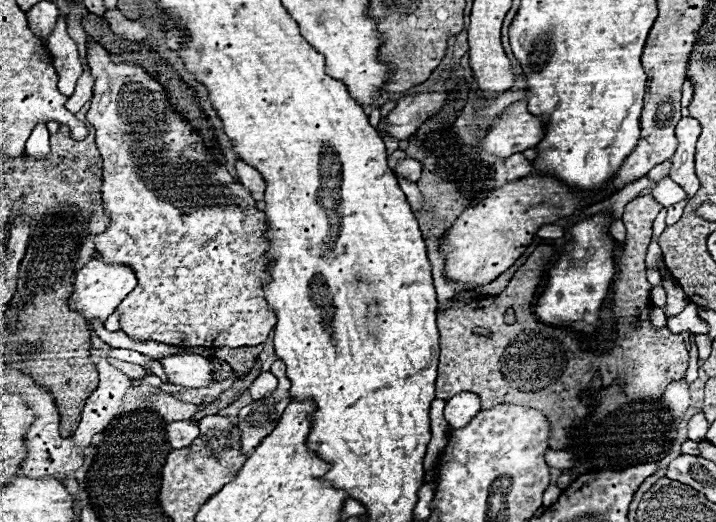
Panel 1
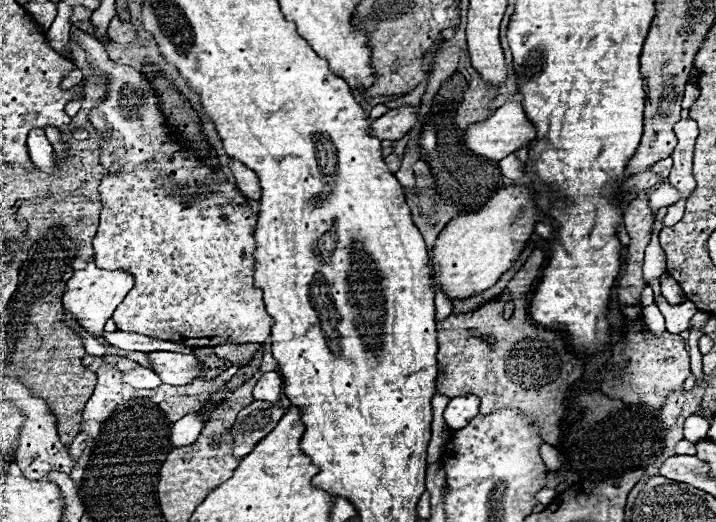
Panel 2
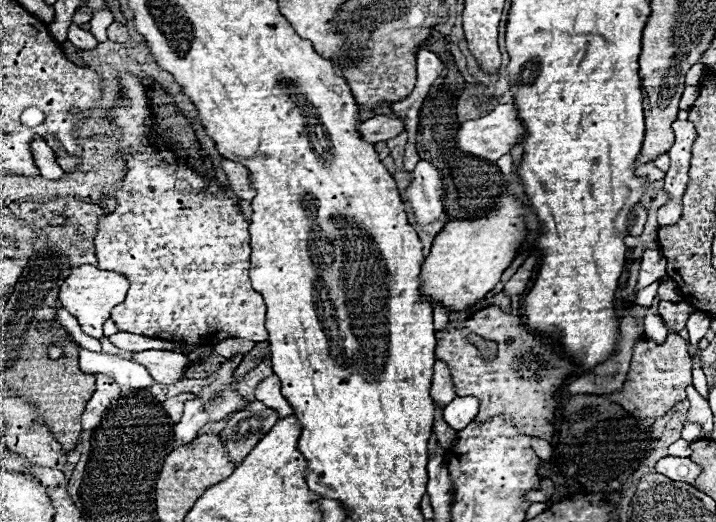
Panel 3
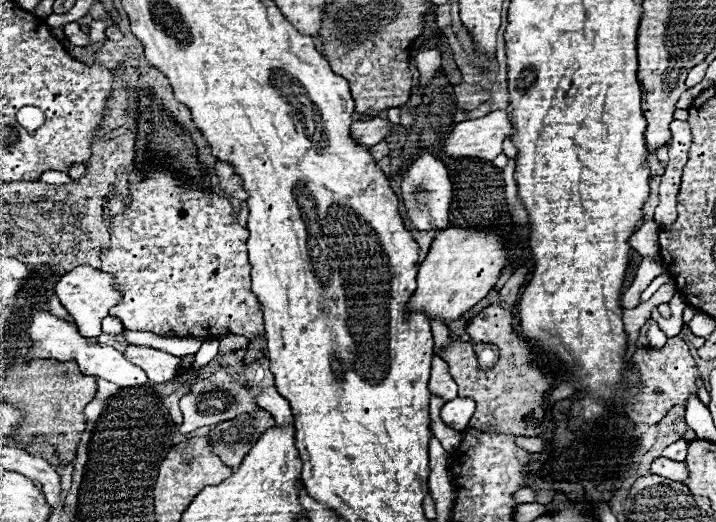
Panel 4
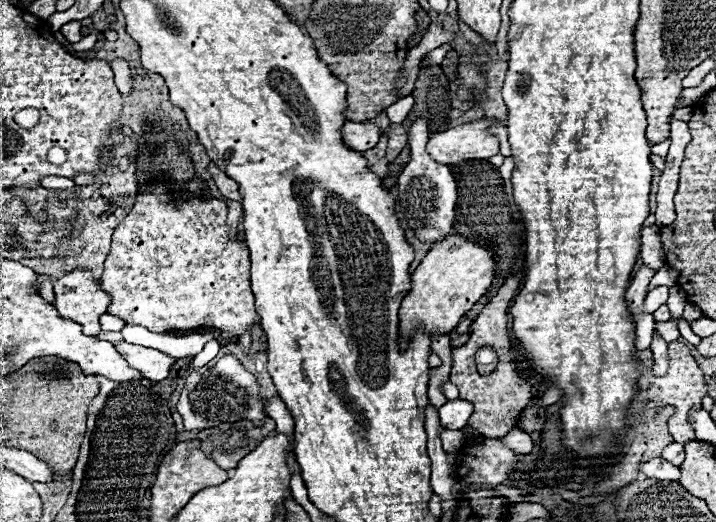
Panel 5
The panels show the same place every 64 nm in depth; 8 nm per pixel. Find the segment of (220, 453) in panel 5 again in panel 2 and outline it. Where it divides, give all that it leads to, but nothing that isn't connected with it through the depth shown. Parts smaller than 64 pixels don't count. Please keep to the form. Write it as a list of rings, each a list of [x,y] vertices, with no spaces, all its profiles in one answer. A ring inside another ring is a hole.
[[[284,390],[280,392],[278,404],[256,400],[252,404],[244,406],[238,412],[236,422],[230,428],[232,436],[234,436],[234,456],[242,458],[242,456],[250,454],[254,450],[256,442],[260,442],[270,430],[274,430],[276,422],[280,422],[280,418],[284,416],[288,406],[290,406],[290,400],[286,398]]]

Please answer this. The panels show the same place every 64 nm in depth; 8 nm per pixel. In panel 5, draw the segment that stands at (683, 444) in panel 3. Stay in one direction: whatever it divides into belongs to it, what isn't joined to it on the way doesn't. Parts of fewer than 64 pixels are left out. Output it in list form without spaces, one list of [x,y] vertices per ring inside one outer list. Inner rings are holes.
[[[672,442],[672,444],[668,444],[668,446],[664,448],[662,456],[664,456],[668,462],[680,466],[680,464],[684,462],[684,446],[680,446],[678,442]]]

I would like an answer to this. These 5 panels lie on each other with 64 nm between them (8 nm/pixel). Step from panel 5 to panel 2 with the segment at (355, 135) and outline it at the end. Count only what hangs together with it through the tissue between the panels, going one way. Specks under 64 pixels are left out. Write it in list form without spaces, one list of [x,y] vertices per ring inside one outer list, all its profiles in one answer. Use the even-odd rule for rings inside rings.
[[[402,106],[396,110],[388,110],[384,116],[380,116],[370,124],[372,136],[380,140],[400,140],[412,130],[418,116],[420,116],[420,108],[416,106]]]

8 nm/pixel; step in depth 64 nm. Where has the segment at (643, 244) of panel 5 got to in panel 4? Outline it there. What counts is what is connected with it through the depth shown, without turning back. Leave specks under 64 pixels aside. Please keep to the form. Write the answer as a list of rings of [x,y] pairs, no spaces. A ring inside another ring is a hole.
[[[648,220],[642,224],[642,228],[638,232],[632,234],[632,238],[628,240],[630,246],[642,254],[642,256],[652,256],[652,258],[658,258],[658,230],[660,226],[654,222],[654,220]]]

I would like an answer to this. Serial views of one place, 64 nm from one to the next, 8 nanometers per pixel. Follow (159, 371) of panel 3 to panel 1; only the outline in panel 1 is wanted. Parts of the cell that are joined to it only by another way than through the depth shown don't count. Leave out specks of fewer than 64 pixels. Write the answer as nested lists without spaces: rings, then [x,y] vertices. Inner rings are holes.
[[[182,354],[182,356],[166,356],[160,360],[168,378],[176,386],[186,388],[206,388],[216,382],[214,366],[200,354]]]

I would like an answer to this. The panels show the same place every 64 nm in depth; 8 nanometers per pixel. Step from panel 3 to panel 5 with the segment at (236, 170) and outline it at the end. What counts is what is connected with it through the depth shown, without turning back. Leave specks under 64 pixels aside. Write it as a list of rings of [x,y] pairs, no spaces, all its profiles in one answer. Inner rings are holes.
[[[214,162],[208,166],[218,190],[228,198],[228,200],[240,200],[240,192],[238,192],[238,186],[236,186],[236,180],[228,178],[228,174],[224,174],[224,170],[220,170]]]

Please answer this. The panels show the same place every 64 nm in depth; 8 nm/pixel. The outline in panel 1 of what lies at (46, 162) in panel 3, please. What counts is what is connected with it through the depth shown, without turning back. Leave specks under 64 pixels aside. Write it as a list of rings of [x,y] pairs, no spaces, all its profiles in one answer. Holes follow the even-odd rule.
[[[38,124],[38,126],[32,130],[32,134],[30,134],[28,142],[26,142],[26,152],[32,154],[34,158],[44,158],[44,156],[50,152],[48,138],[50,138],[50,134],[48,134],[46,124]]]

